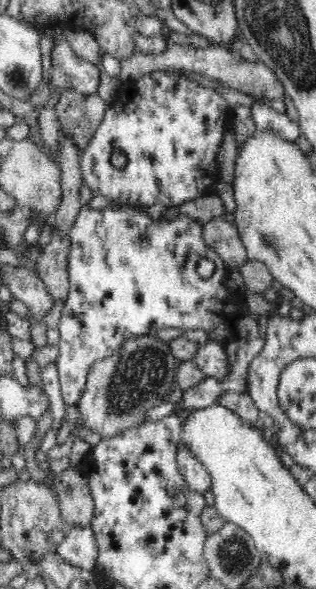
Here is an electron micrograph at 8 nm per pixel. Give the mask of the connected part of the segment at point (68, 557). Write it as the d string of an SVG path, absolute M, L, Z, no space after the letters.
M90 525L71 528L57 546L58 555L71 566L92 571L96 568L98 544Z

